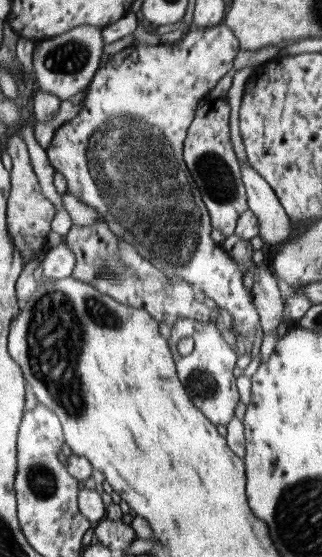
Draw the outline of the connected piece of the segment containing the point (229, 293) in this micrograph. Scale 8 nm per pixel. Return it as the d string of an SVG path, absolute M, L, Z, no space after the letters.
M221 23L188 31L171 45L133 44L122 49L95 72L83 109L56 129L45 150L55 172L65 177L69 195L95 209L109 229L135 246L167 281L187 281L194 291L203 291L215 306L227 310L233 317L232 331L253 342L255 328L260 325L253 306L255 301L244 286L242 267L210 236L212 225L208 210L183 157L183 140L195 110L208 98L217 81L233 69L240 47L235 33Z

